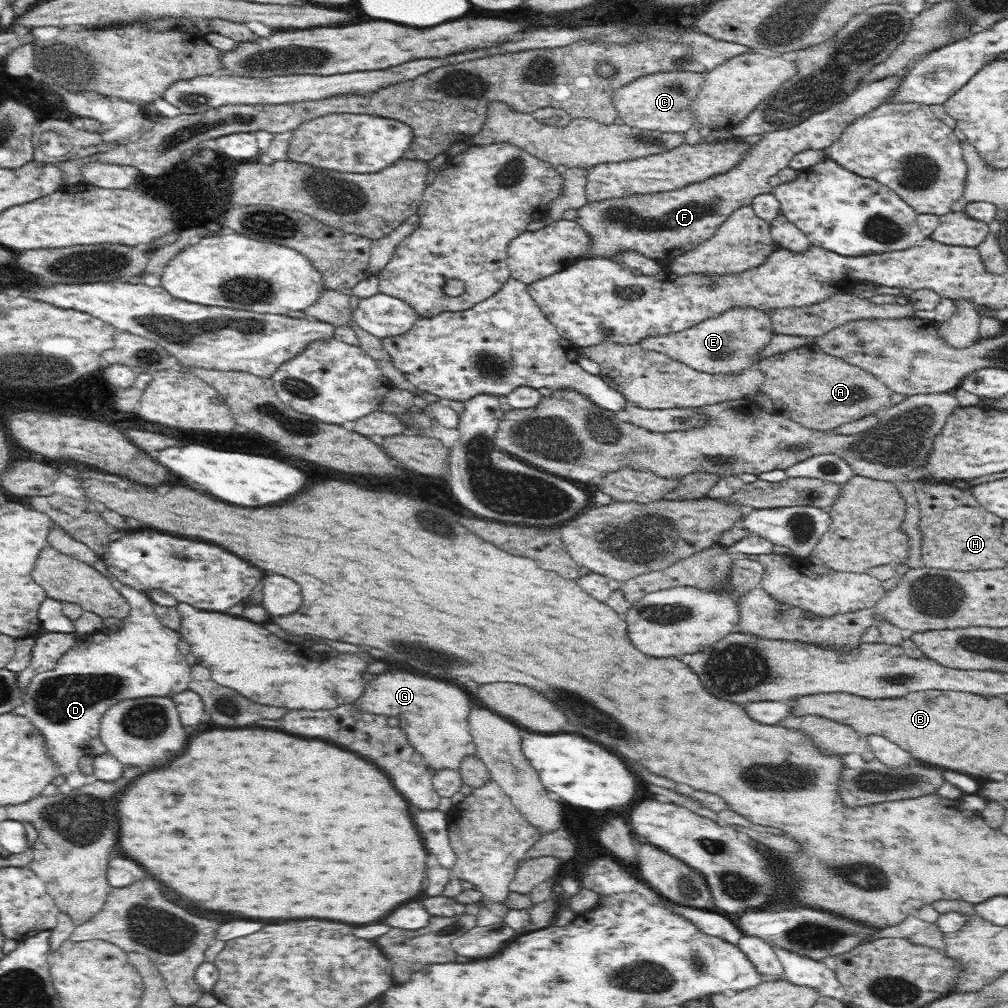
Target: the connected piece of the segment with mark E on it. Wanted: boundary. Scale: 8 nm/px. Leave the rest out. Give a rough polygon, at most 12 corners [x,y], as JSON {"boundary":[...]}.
{"boundary":[[734,306],[686,330],[642,338],[703,373],[756,369],[768,313]]}

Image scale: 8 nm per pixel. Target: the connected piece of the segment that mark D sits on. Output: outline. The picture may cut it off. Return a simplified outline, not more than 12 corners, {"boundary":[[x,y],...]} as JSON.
{"boundary":[[122,583],[122,629],[76,637],[22,696],[66,776],[102,714],[189,689],[181,636]]}

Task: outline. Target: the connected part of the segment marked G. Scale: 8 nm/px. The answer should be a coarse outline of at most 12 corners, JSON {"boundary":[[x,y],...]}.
{"boundary":[[410,672],[378,674],[354,702],[399,718],[436,771],[477,756],[470,698]]}

